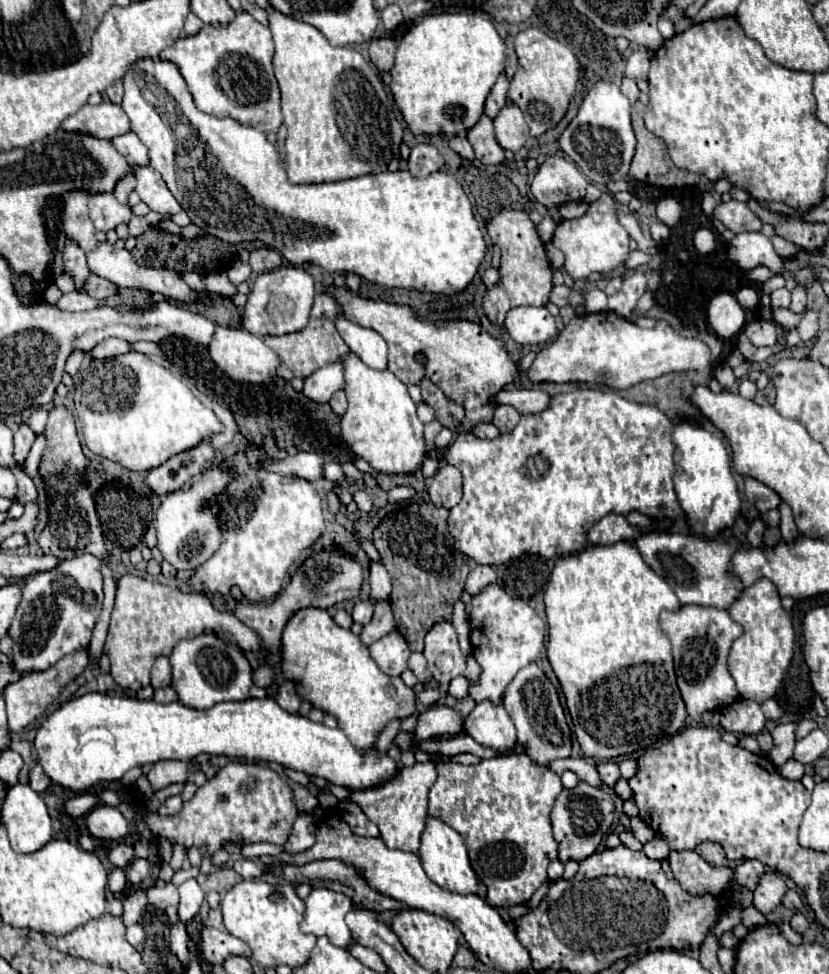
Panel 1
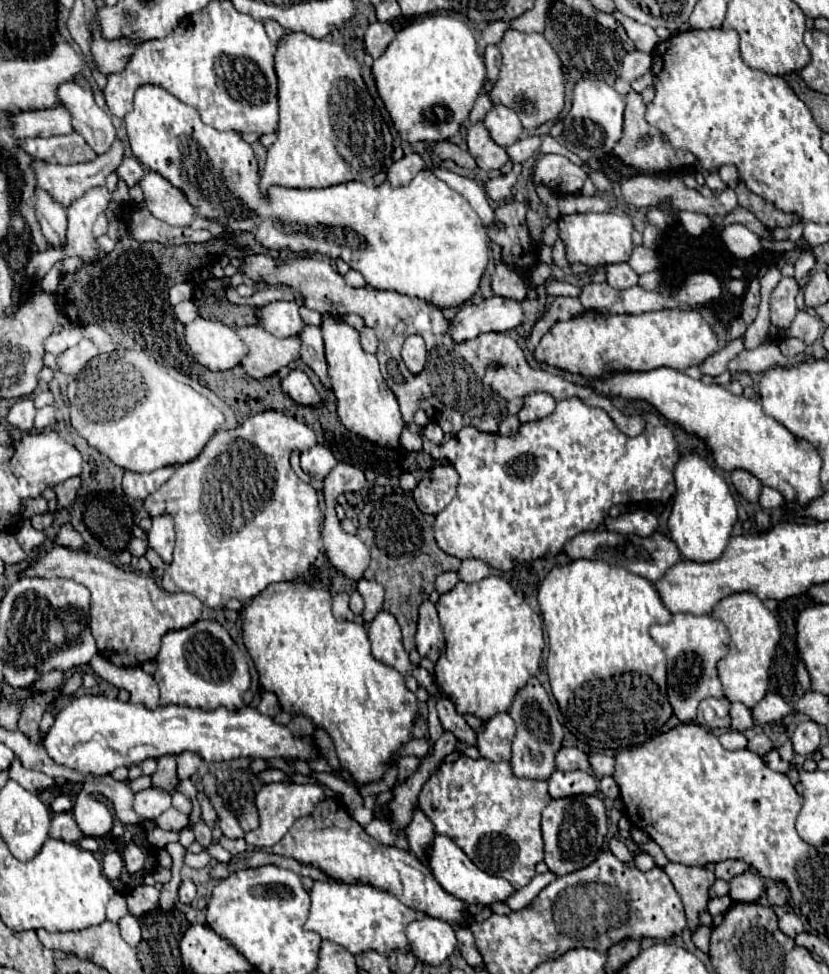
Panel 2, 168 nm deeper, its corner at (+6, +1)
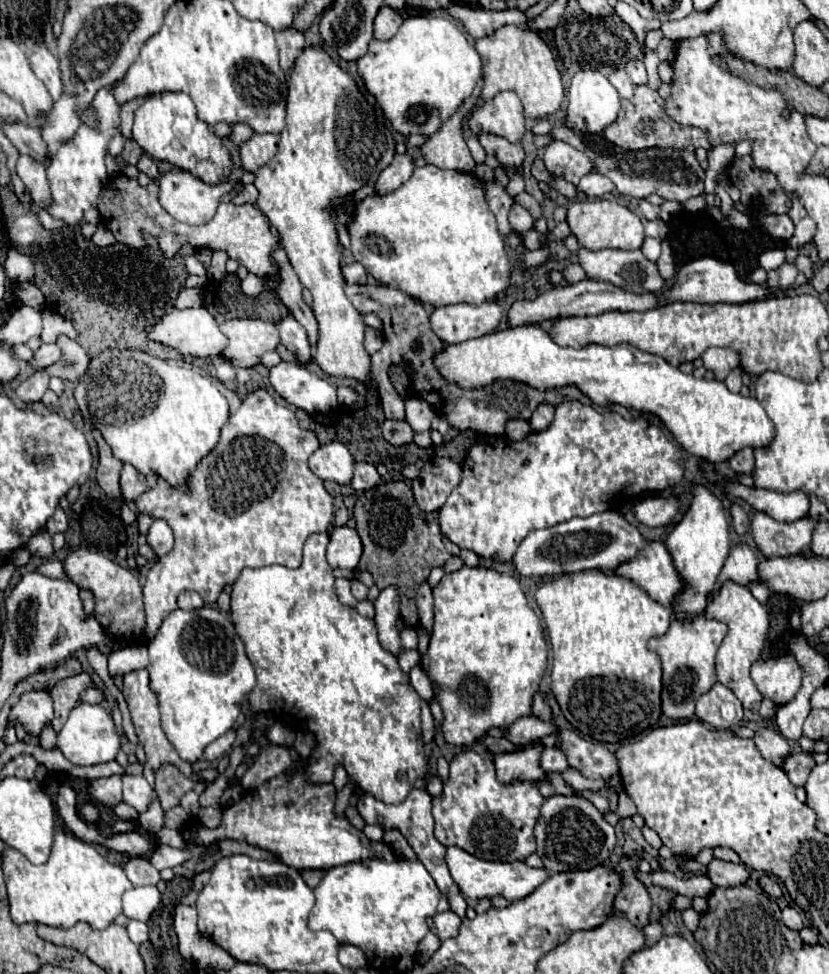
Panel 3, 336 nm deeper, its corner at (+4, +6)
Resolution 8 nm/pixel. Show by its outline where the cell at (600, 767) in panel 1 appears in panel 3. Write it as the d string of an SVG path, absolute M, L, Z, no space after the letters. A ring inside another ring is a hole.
M544 749L542 757L540 757L540 767L544 771L562 773L568 769L566 767L566 755L562 755L562 751L558 751L558 749Z

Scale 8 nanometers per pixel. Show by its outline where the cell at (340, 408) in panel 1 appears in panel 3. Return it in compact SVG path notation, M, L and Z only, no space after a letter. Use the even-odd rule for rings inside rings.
M282 247L272 251L272 263L276 265L276 281L278 281L278 297L296 317L296 321L308 331L308 339L312 345L318 341L318 323L314 319L312 309L302 299L302 285L290 267L286 251Z

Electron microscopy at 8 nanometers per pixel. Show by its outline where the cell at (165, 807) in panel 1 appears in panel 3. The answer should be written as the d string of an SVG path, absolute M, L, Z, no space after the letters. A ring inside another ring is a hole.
M124 775L122 777L122 801L132 805L136 811L146 811L146 803L150 803L150 795L152 795L152 789L142 775Z

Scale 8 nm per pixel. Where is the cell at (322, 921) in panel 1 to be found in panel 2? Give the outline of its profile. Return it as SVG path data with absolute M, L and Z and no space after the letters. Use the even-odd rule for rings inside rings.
M314 882L310 890L310 916L304 922L304 930L318 932L322 938L332 940L344 946L352 954L376 950L388 956L394 948L408 948L406 926L412 920L424 916L400 900L396 900L390 892L376 890L364 884L344 884L344 882Z

